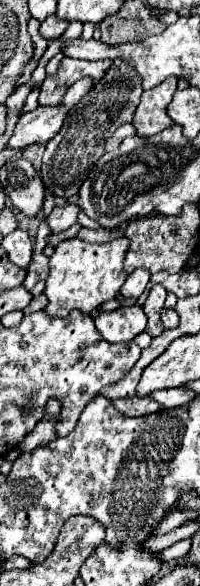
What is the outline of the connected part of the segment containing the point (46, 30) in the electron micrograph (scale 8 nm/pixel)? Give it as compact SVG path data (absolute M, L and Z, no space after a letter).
M49 16L47 20L41 22L39 26L39 34L45 38L45 40L53 40L53 38L59 38L63 32L65 32L67 24L63 20L57 20L57 16Z

